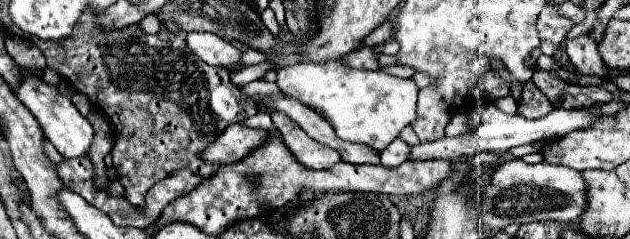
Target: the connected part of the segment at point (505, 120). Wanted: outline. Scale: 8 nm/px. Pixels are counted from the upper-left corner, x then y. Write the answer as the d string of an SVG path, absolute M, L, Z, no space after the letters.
M486 104L484 110L482 110L482 126L472 132L472 134L466 134L466 136L456 136L456 138L440 138L436 142L422 142L420 146L414 146L412 148L412 154L410 158L418 158L418 160L434 160L434 158L442 158L442 160L452 160L452 158L458 158L462 154L478 154L478 152L498 152L498 154L504 154L508 152L510 148L514 146L522 146L522 144L532 144L536 140L552 140L552 138L560 138L568 132L572 132L574 128L582 128L582 126L588 126L592 124L598 116L592 116L584 110L552 110L550 114L546 114L544 118L538 118L538 120L528 120L520 114L506 114L502 110L498 110L494 104Z

